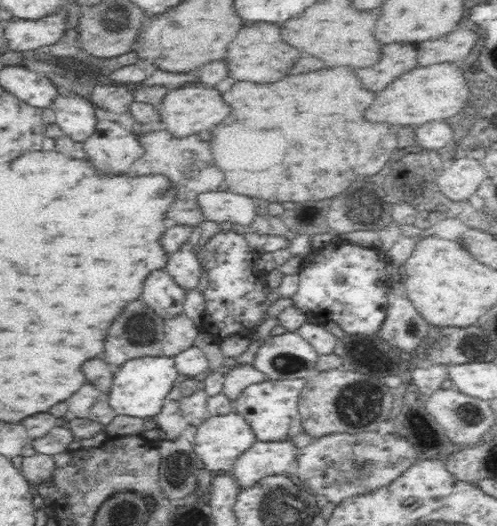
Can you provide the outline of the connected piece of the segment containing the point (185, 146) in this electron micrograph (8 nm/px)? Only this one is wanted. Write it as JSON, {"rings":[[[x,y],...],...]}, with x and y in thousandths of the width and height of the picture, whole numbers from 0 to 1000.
{"rings":[[[316,240],[312,249],[300,253],[276,249],[274,260],[276,268],[286,278],[286,297],[268,312],[268,319],[276,316],[272,335],[296,335],[300,331],[310,331],[312,335],[330,335],[340,344],[342,356],[350,361],[352,380],[342,388],[332,414],[340,424],[346,424],[346,416],[354,401],[360,401],[362,411],[370,411],[372,407],[372,430],[400,426],[400,422],[404,422],[404,405],[400,395],[394,394],[388,395],[388,399],[358,399],[350,395],[350,386],[354,384],[356,376],[372,375],[372,380],[388,380],[400,367],[406,365],[453,365],[461,359],[457,350],[453,350],[453,337],[447,323],[433,319],[433,312],[429,312],[429,316],[421,316],[421,312],[416,312],[416,316],[408,316],[408,308],[421,308],[421,304],[416,304],[416,274],[400,274],[400,266],[396,266],[400,259],[396,255],[388,255],[372,262],[350,262],[350,259],[344,259],[322,240]]]}

